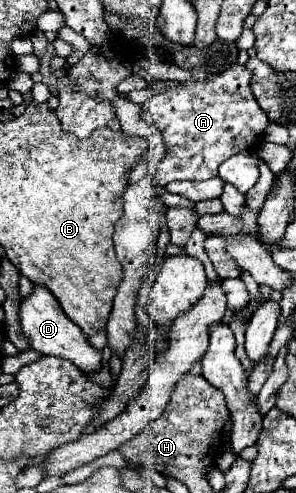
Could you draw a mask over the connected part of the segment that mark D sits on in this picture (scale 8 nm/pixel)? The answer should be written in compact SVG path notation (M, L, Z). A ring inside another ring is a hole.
M33 285L33 291L21 299L19 305L19 325L29 345L41 355L55 355L75 363L83 373L97 371L101 367L101 353L89 345L83 331L63 313L57 299L43 285Z

